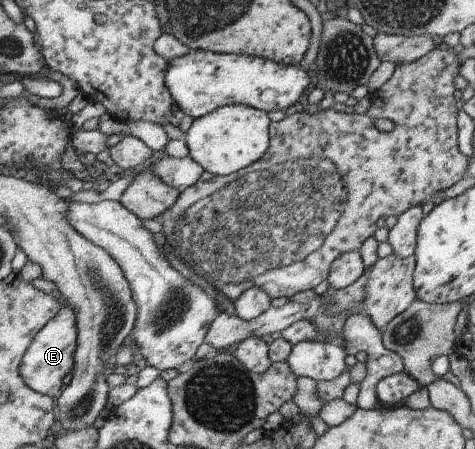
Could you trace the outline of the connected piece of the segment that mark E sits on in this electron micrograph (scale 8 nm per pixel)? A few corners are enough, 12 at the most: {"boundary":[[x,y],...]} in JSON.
{"boundary":[[74,309],[35,337],[21,362],[25,383],[60,397],[76,364]]}

